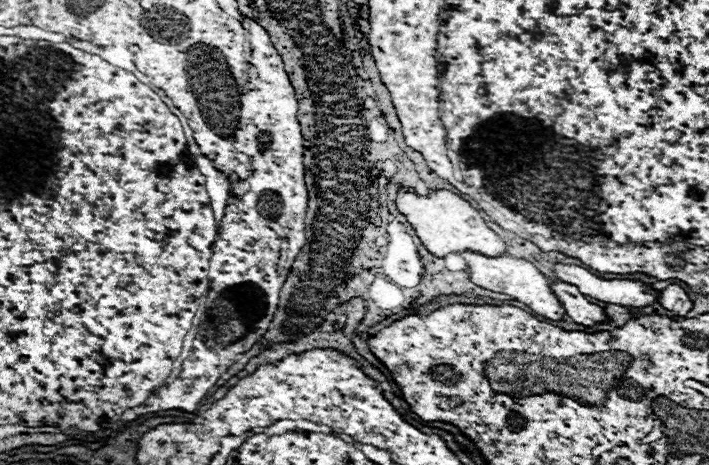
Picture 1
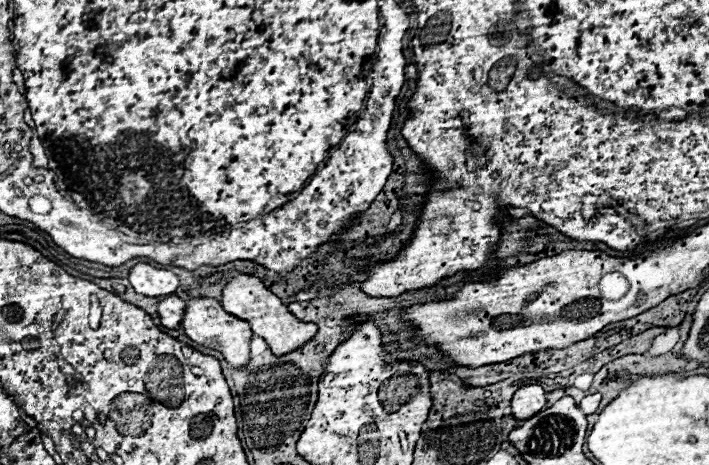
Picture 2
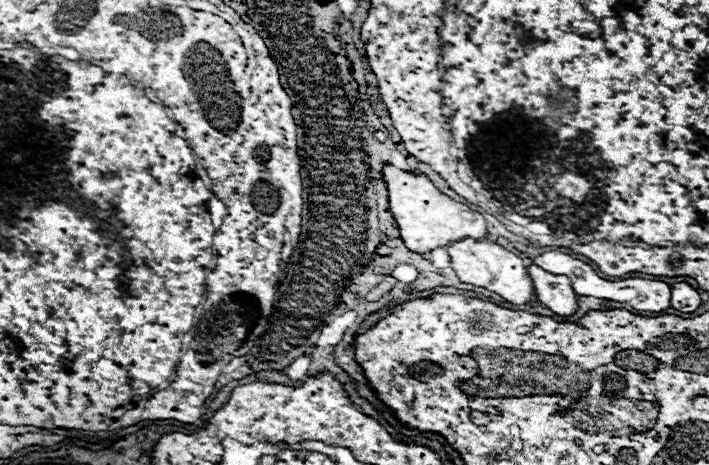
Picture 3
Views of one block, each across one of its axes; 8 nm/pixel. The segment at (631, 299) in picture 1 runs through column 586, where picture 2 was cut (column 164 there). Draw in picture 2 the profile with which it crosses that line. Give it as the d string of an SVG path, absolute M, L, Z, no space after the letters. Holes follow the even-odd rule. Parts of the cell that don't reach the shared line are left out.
M136 264L128 280L138 294L144 294L150 298L174 294L174 290L178 288L178 278L172 272L152 268L150 264Z

